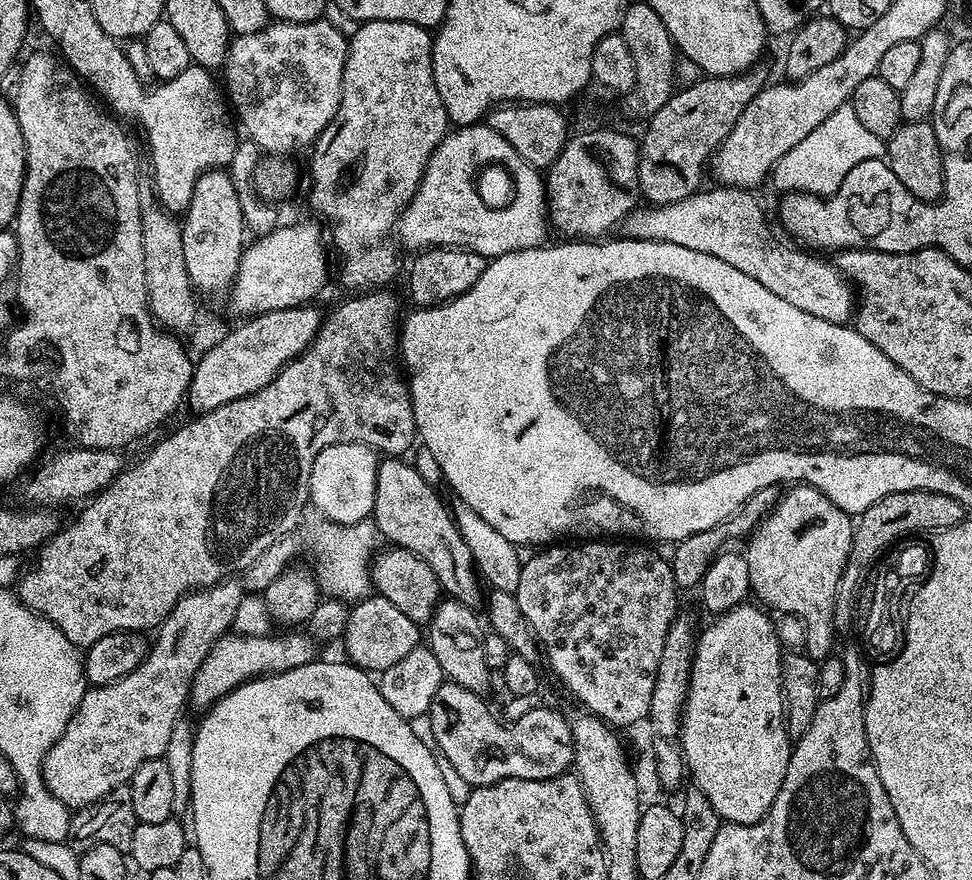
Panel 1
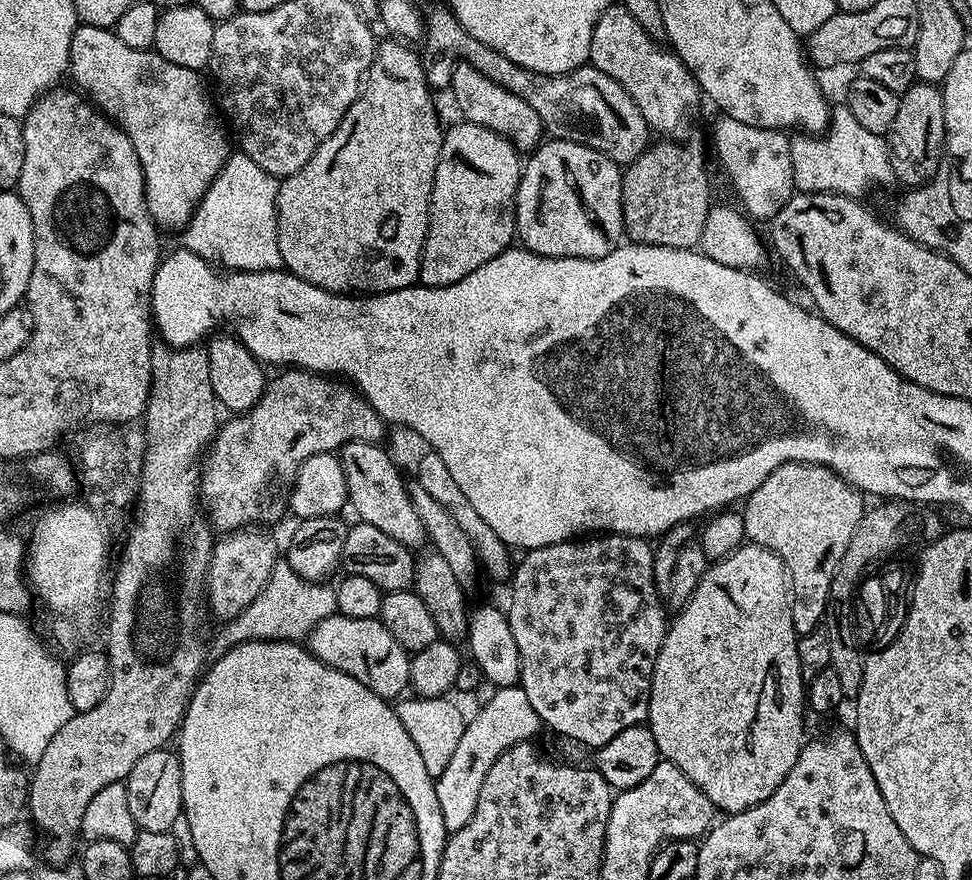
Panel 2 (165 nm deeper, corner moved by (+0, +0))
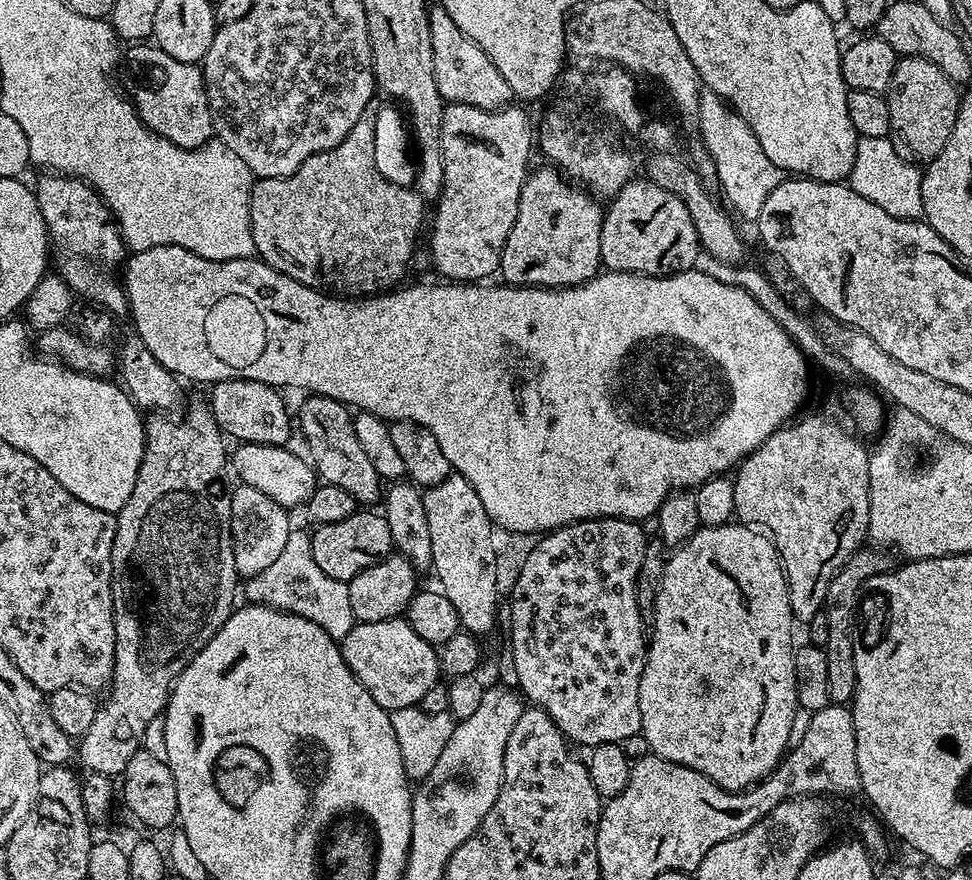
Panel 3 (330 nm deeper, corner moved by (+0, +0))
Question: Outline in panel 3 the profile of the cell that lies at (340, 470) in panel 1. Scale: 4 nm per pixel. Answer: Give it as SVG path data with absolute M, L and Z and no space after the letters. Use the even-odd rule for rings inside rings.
M237 443L230 456L230 468L234 473L236 471L237 481L246 486L254 486L254 490L262 490L266 498L274 498L282 507L289 510L295 510L296 507L307 505L308 499L314 494L318 486L318 477L315 468L307 459L304 460L296 452L291 452L291 447L278 444L242 444Z

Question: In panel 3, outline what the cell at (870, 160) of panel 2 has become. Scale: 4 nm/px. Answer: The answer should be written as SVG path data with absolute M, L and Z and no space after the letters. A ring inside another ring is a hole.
M861 136L856 141L856 157L850 170L847 183L862 198L882 206L886 214L894 214L894 218L903 220L919 220L924 214L922 198L921 169L915 164L907 164L898 158L898 150L894 150L891 139L884 137Z

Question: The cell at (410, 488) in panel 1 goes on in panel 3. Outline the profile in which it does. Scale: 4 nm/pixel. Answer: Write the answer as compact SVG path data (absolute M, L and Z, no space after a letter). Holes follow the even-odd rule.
M315 394L303 397L300 404L300 420L298 416L298 432L304 435L306 443L312 447L310 463L316 470L316 475L325 484L342 486L346 494L355 498L357 505L372 506L381 499L382 477L374 465L370 463L370 457L362 451L357 436L354 435L353 413L348 405L338 402L334 398L326 398Z

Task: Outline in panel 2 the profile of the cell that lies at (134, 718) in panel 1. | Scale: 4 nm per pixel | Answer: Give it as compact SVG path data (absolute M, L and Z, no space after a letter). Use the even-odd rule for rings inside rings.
M259 527L242 528L231 534L224 534L212 545L212 557L208 563L206 577L206 608L217 616L220 622L234 619L246 610L254 598L266 586L271 571L278 561L276 544L268 530Z

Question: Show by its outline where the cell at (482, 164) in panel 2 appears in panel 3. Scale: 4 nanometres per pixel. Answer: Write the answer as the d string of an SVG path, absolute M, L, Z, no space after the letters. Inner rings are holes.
M448 104L444 109L444 113L442 114L442 134L440 135L440 145L442 146L442 158L444 159L444 185L442 186L442 190L440 191L440 195L438 197L438 201L436 203L436 218L431 219L430 228L432 224L432 264L437 268L438 271L441 272L443 279L448 282L484 282L489 278L488 276L496 276L500 270L500 263L502 262L502 250L506 246L506 238L510 238L510 230L514 230L514 222L518 218L518 202L520 201L520 195L522 194L522 186L524 185L525 180L528 178L528 174L530 171L530 165L528 165L528 159L532 156L532 148L534 152L534 124L531 124L528 121L528 116L523 112L522 109L516 108L520 106L509 106L507 108L500 108L497 112L491 112L490 110L478 110L478 106L466 106L465 104Z

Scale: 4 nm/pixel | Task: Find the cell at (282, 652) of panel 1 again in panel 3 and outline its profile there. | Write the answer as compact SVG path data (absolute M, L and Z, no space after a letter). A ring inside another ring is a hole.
M407 619L382 622L356 622L343 640L339 641L340 653L350 666L354 678L389 713L399 708L415 708L422 694L430 690L442 676L437 649L426 638L418 638Z

